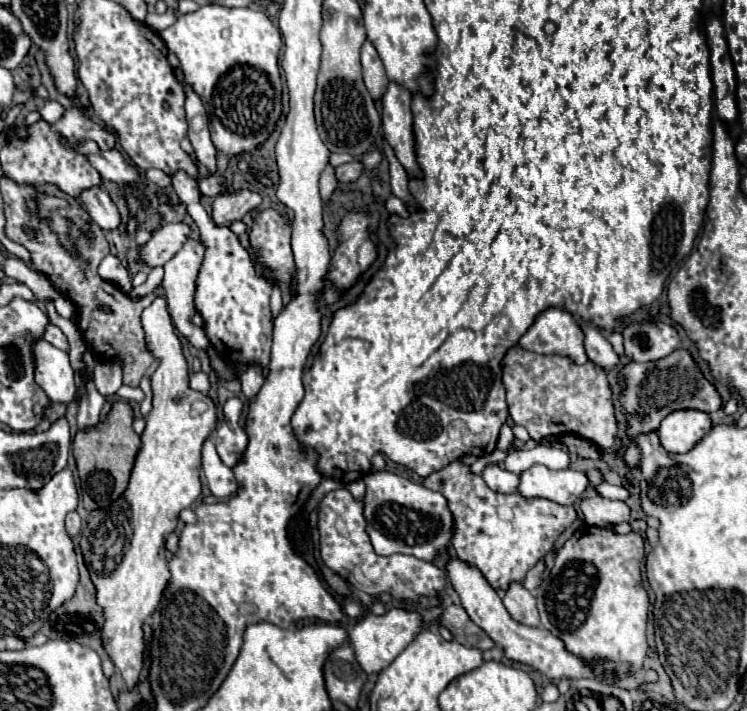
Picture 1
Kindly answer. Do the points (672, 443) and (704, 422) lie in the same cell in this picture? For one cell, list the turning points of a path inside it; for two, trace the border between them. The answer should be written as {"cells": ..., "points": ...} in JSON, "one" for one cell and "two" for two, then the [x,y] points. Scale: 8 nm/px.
{"cells":"one","points":[[689,430]]}

